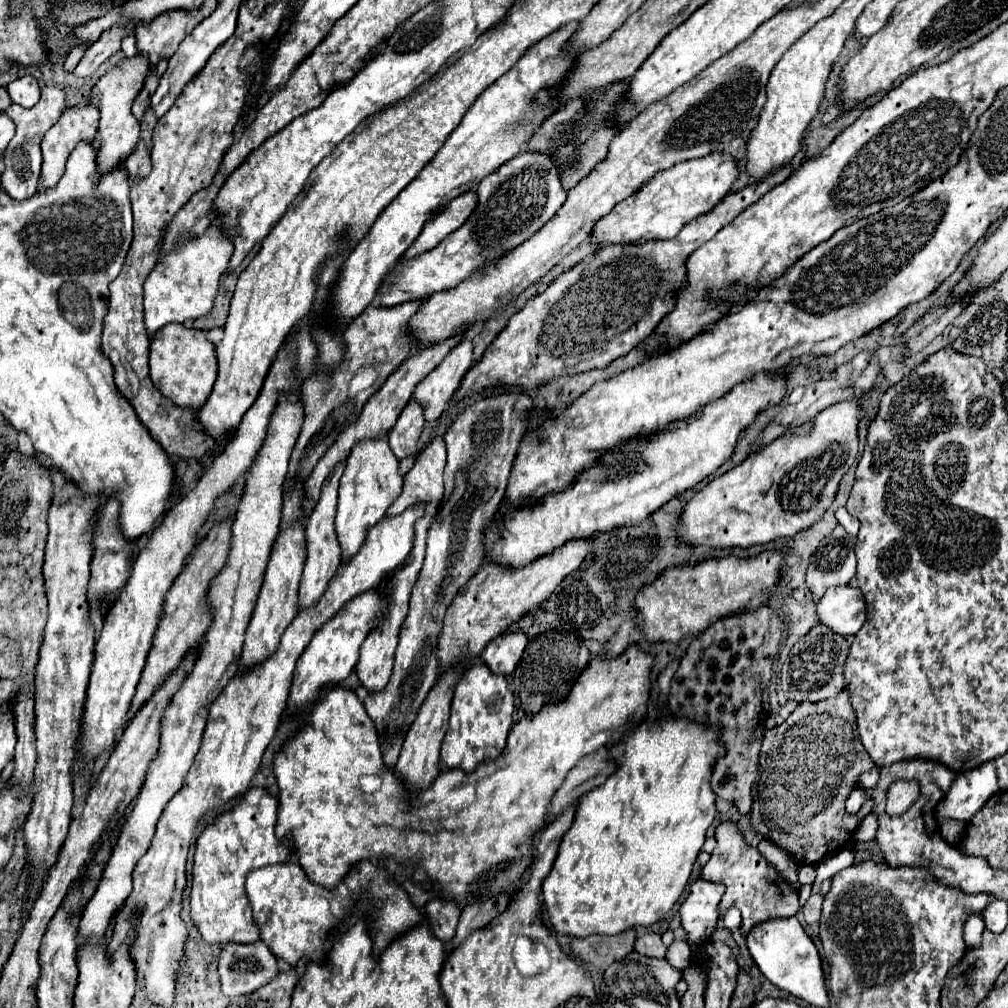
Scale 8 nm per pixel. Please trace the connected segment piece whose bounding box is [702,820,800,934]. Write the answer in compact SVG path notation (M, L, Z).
M730 820L718 824L716 828L716 848L712 852L712 858L702 868L702 878L710 882L718 882L726 886L726 892L720 900L718 912L724 916L730 908L738 908L742 912L742 934L748 934L756 924L782 918L782 916L794 916L800 910L800 900L796 888L792 888L778 872L760 856L756 848L752 848L744 834L738 830L738 826Z

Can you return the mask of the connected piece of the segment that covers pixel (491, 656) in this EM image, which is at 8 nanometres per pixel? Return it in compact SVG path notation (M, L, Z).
M522 630L508 632L498 636L496 640L488 642L484 652L480 654L480 660L490 668L492 674L512 674L518 660L522 658L522 652L528 644L528 638Z

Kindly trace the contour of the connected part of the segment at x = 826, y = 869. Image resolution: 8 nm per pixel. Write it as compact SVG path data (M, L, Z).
M850 842L850 844L846 844L844 848L840 848L840 852L834 852L832 856L824 858L824 860L818 864L818 876L816 876L814 884L812 884L812 892L819 893L821 884L826 878L832 878L836 872L848 868L852 862L854 862L854 846L852 846L852 842Z

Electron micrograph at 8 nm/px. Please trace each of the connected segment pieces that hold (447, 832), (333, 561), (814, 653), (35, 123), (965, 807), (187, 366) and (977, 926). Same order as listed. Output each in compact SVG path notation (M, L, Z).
M628 646L622 654L608 658L608 654L598 654L594 656L588 666L582 670L582 674L578 676L578 680L574 682L570 694L558 702L558 704L546 704L540 712L526 714L522 716L522 720L510 730L508 736L508 744L502 752L500 758L492 760L492 762L484 762L480 764L472 774L464 774L462 770L442 770L438 774L438 778L430 784L430 788L422 790L416 798L408 800L408 788L406 784L400 780L400 776L394 772L394 768L386 766L382 760L382 750L380 750L380 742L378 742L378 732L376 726L372 724L372 720L368 718L368 712L364 710L362 702L356 698L354 692L346 690L346 688L334 688L332 692L326 692L312 708L312 712L306 718L306 726L304 730L294 736L274 758L274 772L276 772L276 780L280 786L280 812L278 812L278 824L276 824L276 836L284 836L290 834L294 838L296 844L296 854L298 854L298 862L300 866L306 870L306 874L310 876L312 882L324 886L324 888L334 888L336 884L340 884L352 868L356 868L362 860L396 860L400 864L414 864L418 868L424 868L426 878L434 884L436 890L446 892L450 890L450 898L456 900L460 906L468 906L468 904L476 904L476 900L486 900L488 896L498 896L500 892L508 892L510 898L516 898L520 886L522 886L522 876L530 870L532 862L534 862L534 838L544 830L546 818L548 818L548 808L552 802L552 796L558 792L558 788L562 786L562 782L566 780L568 772L572 770L572 766L576 766L576 762L592 752L596 752L600 746L604 746L610 738L610 732L616 728L624 728L624 726L636 726L644 720L646 714L646 706L650 700L650 672L654 666L654 654L644 652L638 646Z
M338 464L336 470L326 478L320 500L306 520L306 562L304 562L304 574L302 574L300 592L298 592L300 610L306 610L320 600L320 596L328 588L328 582L332 580L332 576L340 566L340 544L334 530L334 516L336 516L336 502L338 502L338 480L342 476L342 470L344 470L344 464Z
M816 624L806 636L802 636L802 640L790 650L780 670L780 684L788 700L818 702L838 696L844 690L844 664L848 648L848 638L832 632L832 628L824 628L824 624Z
M44 86L40 102L32 108L20 108L18 104L10 104L6 108L6 114L16 124L16 134L10 140L8 148L4 150L6 170L2 174L2 186L12 198L24 200L36 194L36 184L38 184L40 166L42 166L40 142L42 142L42 136L56 124L56 120L62 116L64 110L66 110L66 94L58 86Z
M986 762L974 770L960 772L952 788L938 804L936 818L938 822L946 818L968 822L994 792L998 792L994 762Z
M168 324L156 332L150 344L150 378L154 386L176 406L198 410L208 400L218 374L216 346L206 340L198 328L186 328L182 324Z
M972 915L968 918L968 924L964 926L964 940L968 948L972 948L982 941L982 934L985 930L981 916Z

